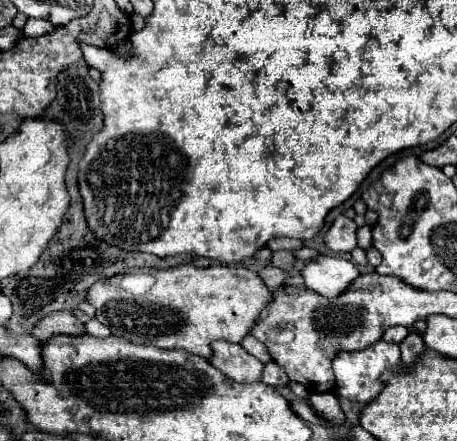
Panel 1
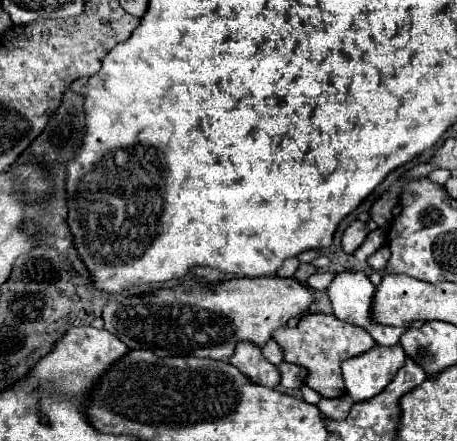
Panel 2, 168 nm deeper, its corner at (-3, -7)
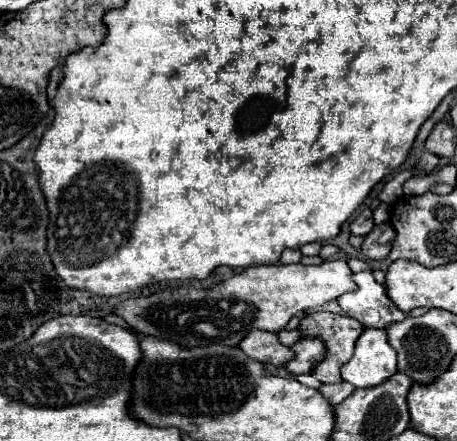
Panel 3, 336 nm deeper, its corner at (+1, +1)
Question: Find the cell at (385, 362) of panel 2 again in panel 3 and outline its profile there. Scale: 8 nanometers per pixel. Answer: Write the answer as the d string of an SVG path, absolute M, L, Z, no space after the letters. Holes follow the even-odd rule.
M367 328L361 334L361 338L355 344L355 354L351 356L351 360L347 364L341 366L343 380L353 384L355 388L377 386L377 384L385 382L389 376L393 376L395 372L397 372L397 352L389 344L387 332L385 330L375 330L375 328Z

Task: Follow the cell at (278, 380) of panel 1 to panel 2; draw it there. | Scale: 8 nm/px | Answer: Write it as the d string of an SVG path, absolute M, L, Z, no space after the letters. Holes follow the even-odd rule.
M281 362L279 370L281 370L281 386L285 386L285 388L301 388L305 384L307 372L301 366Z

